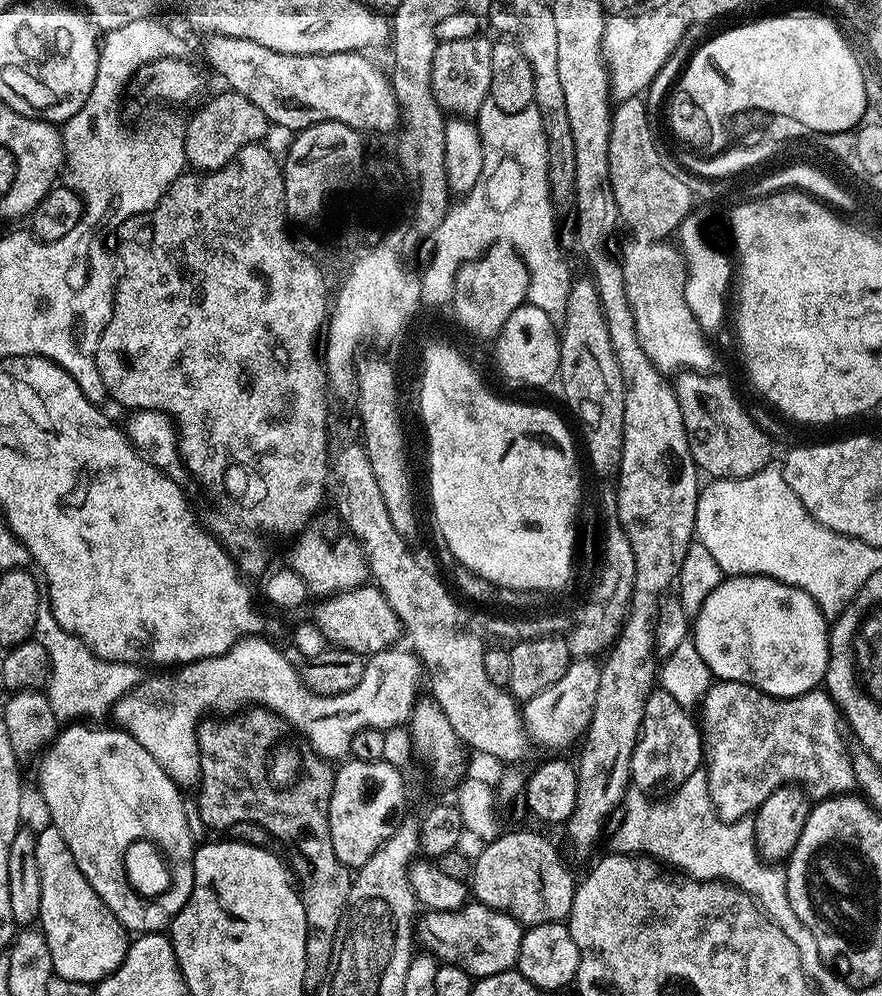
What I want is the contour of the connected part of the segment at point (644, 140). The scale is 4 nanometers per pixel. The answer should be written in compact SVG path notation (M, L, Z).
M640 96L619 101L612 109L612 125L610 126L610 186L614 194L614 202L618 206L620 224L633 232L640 242L664 242L677 231L683 219L694 207L689 181L674 178L662 166L663 155L656 149L656 136L652 133L653 121L650 119L645 101Z

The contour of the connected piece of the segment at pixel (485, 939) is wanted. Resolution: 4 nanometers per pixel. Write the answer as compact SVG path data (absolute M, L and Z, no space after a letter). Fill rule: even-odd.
M469 902L452 912L428 910L423 915L415 925L414 936L419 943L421 940L428 947L425 949L437 961L458 966L474 978L515 969L525 929L514 917L505 912L495 912L493 908L487 908L479 902Z

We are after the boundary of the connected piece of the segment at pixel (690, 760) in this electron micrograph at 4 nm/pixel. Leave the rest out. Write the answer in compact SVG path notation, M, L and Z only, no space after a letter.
M657 687L648 696L642 714L640 736L630 760L631 787L649 798L667 798L678 791L690 774L701 771L706 753L702 733L693 713L680 705L678 698Z

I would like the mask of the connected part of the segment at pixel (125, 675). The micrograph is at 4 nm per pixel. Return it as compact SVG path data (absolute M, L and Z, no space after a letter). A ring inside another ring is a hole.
M47 602L38 606L34 638L39 644L46 646L50 665L46 695L57 721L80 722L88 718L84 716L104 716L107 712L109 715L116 701L142 679L141 669L137 665L115 664L98 658L78 637L62 630Z

